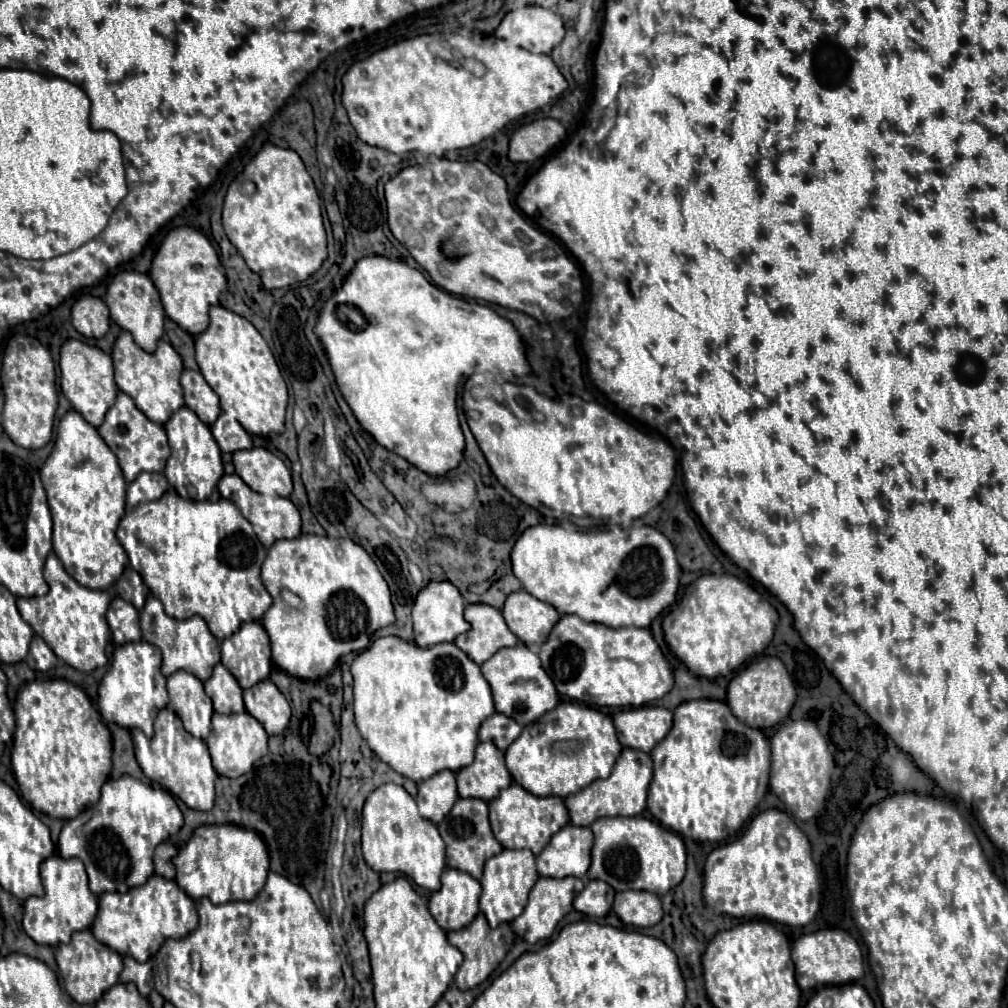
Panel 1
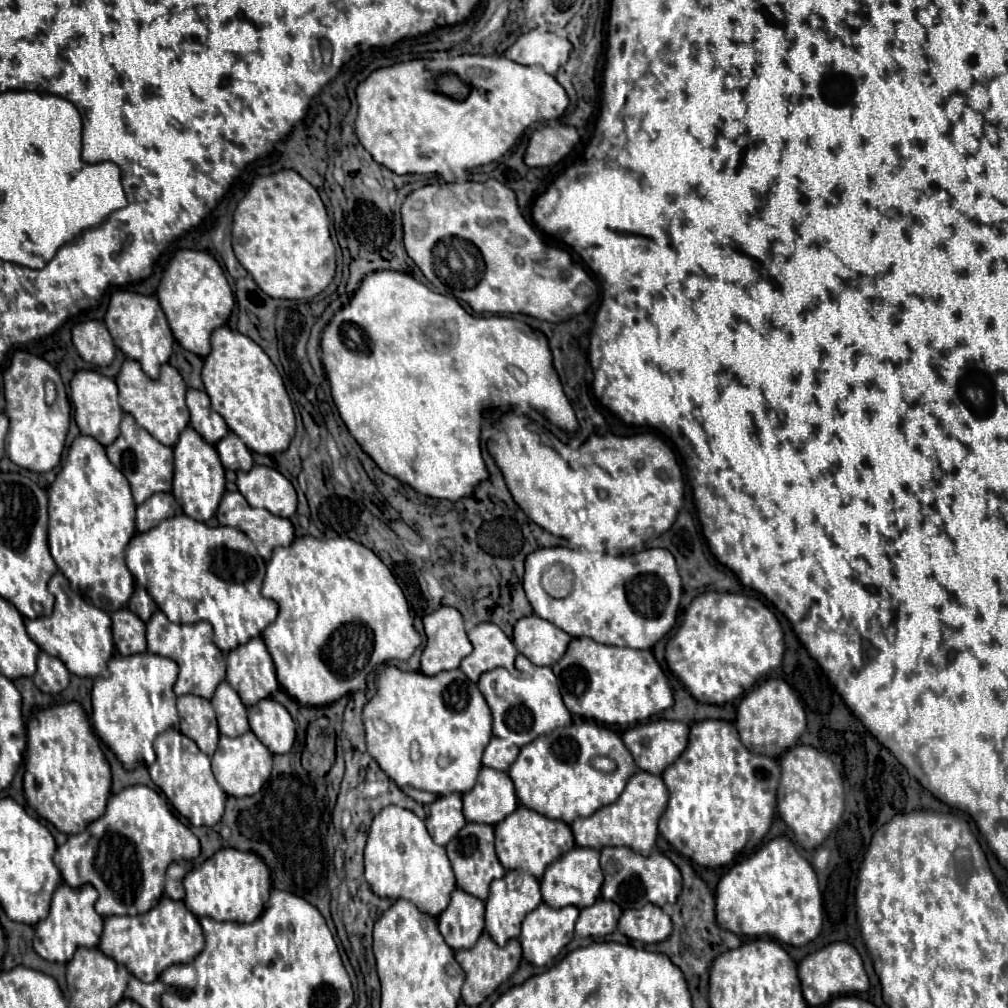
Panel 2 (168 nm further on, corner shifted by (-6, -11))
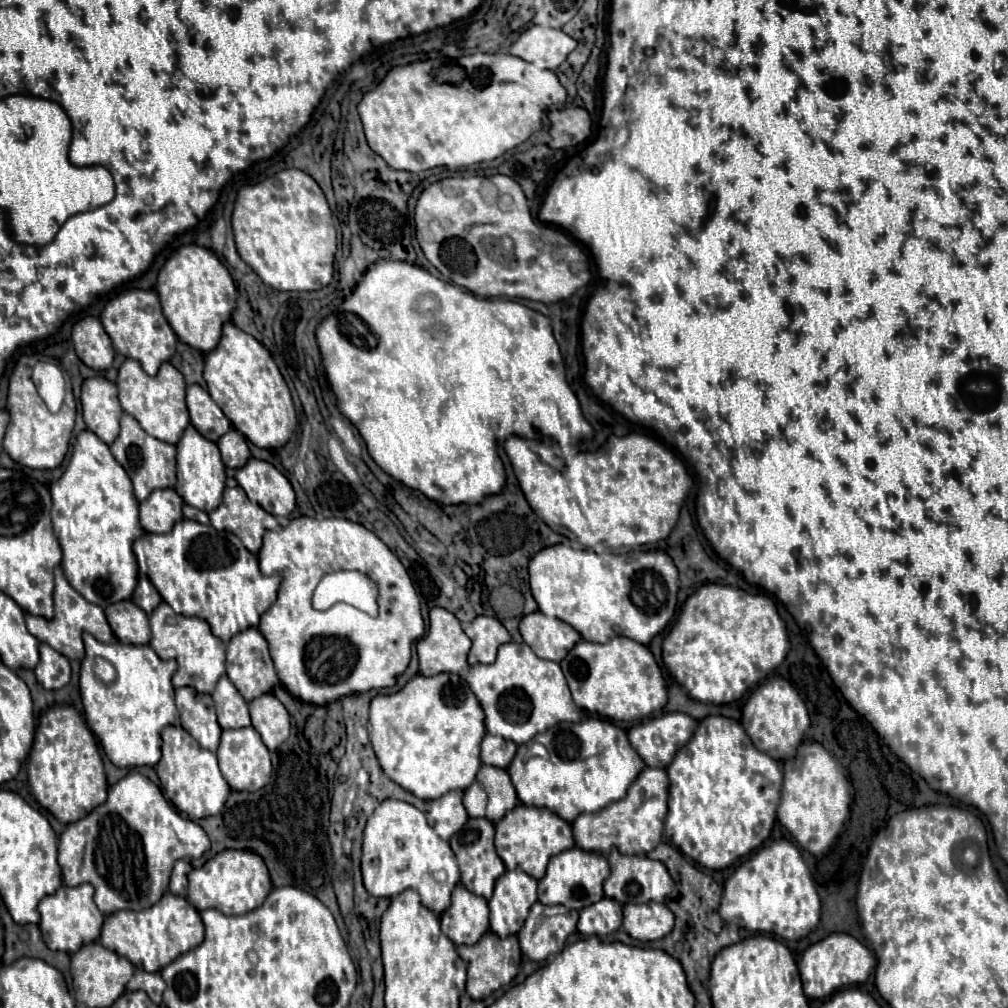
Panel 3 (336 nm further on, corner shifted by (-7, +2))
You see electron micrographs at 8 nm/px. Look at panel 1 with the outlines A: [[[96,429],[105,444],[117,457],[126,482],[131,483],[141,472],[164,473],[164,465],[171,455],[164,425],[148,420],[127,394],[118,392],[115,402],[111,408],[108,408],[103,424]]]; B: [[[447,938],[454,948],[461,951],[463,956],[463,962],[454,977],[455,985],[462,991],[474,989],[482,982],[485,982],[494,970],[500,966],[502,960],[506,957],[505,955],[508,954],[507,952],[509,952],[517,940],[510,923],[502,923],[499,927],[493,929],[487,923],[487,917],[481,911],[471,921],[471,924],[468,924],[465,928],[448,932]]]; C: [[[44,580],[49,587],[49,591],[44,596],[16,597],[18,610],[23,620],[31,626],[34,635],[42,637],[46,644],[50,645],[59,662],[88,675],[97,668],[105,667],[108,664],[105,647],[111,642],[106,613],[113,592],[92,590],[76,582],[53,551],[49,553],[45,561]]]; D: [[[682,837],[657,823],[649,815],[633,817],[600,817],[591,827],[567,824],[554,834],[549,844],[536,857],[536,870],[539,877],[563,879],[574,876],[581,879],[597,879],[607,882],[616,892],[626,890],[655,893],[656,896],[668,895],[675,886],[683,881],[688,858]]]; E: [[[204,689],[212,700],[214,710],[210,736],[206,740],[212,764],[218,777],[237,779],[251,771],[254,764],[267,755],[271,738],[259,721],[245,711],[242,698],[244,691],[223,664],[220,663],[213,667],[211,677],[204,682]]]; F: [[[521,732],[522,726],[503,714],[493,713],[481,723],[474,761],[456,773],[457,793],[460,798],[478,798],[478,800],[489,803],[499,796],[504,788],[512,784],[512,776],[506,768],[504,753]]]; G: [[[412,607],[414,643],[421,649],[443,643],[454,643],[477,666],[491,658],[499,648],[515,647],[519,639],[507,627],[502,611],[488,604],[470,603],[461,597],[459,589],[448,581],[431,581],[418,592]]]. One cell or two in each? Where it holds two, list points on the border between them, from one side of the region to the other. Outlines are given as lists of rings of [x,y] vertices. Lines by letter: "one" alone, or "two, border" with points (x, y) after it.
A: one
B: one
C: one
D: two, border (591, 827), (593, 842), (591, 861), (586, 871), (586, 878)
E: two, border (244, 711), (228, 714), (214, 713)
F: two, border (479, 743), (490, 741), (503, 753)
G: two, border (466, 602), (463, 617), (470, 628), (461, 633), (454, 643)

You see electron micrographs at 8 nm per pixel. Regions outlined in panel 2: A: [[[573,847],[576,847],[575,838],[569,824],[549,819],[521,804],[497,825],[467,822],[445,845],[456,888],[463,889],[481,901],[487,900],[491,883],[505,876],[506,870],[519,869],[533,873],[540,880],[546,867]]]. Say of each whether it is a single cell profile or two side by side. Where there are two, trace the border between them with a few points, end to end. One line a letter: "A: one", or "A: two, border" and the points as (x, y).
A: two, border (494, 826), (493, 843), (495, 853), (505, 870)

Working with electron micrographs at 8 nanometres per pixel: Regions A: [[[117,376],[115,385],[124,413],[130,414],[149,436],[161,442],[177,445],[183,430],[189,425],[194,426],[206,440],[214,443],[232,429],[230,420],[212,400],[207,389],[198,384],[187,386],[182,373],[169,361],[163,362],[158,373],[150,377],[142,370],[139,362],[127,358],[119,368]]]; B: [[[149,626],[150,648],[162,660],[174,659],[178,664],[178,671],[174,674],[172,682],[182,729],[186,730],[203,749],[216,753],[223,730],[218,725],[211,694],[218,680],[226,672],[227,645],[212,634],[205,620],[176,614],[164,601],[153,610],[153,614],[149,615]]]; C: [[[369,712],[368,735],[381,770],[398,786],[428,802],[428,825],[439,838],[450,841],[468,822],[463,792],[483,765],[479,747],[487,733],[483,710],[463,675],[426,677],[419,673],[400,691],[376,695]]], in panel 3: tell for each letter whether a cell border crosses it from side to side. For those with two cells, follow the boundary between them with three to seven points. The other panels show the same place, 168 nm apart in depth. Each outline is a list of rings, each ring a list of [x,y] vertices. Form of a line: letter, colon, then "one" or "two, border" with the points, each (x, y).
A: two, border (187, 386), (185, 388), (184, 400), (190, 424)
B: two, border (175, 689), (187, 685), (198, 692), (206, 692), (210, 695)
C: two, border (462, 792), (458, 789), (451, 789), (428, 802)

